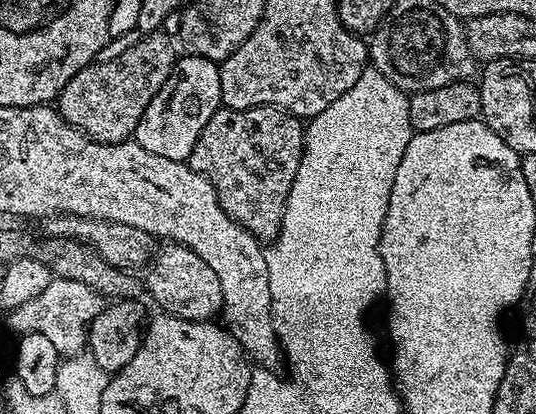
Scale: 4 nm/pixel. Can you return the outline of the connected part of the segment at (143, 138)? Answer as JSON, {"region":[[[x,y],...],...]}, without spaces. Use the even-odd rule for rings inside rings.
{"region":[[[194,58],[193,63],[185,63],[165,78],[160,89],[151,97],[151,105],[139,117],[135,132],[135,142],[155,153],[155,157],[167,157],[171,161],[186,162],[195,149],[207,121],[222,106],[221,69],[212,59]]]}

